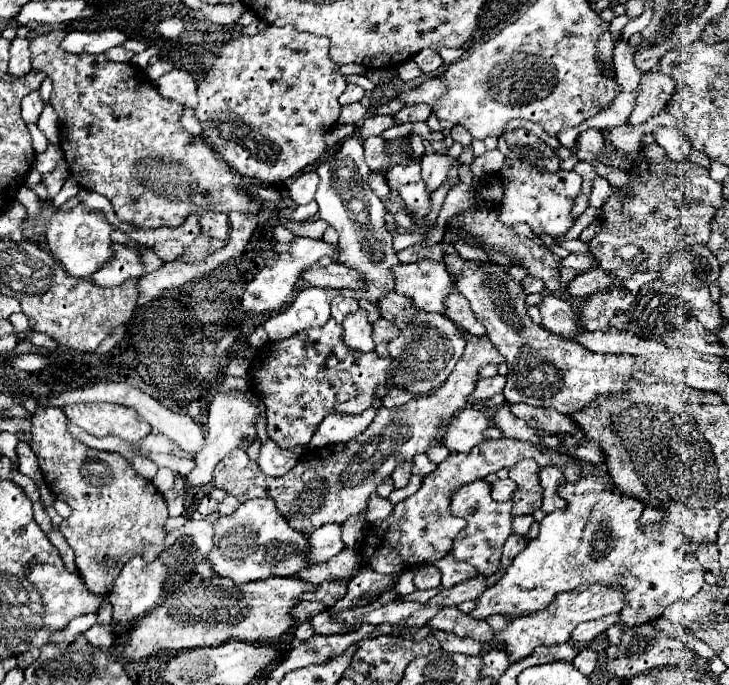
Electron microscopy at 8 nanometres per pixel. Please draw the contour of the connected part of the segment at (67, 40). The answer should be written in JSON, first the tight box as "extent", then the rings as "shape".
{"extent":[60,30,126,54],"shape":[[[120,30],[104,32],[68,32],[60,40],[60,48],[70,54],[102,54],[108,48],[120,46],[126,40],[126,34]]]}

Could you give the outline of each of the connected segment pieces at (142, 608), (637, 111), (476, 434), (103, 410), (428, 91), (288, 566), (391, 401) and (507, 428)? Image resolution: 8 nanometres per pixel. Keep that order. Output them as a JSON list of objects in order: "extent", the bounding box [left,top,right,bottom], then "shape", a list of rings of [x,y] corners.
[{"extent":[108,556,166,622],"shape":[[[140,556],[132,558],[114,582],[114,592],[108,602],[114,606],[114,620],[126,622],[158,604],[162,596],[162,582],[166,568],[160,560],[144,562]]]},{"extent":[628,72,674,126],"shape":[[[652,72],[642,76],[636,106],[628,118],[630,126],[644,124],[648,118],[656,116],[666,104],[670,102],[670,96],[674,96],[674,78],[666,76],[662,72]]]},{"extent":[442,408,490,452],"shape":[[[464,408],[446,428],[442,442],[454,452],[470,452],[470,448],[482,444],[490,424],[490,418],[482,410]]]},{"extent":[62,402,150,444],"shape":[[[80,402],[62,408],[66,418],[92,436],[118,436],[136,444],[150,432],[150,424],[136,418],[136,412],[110,402]]]},{"extent":[400,76,446,108],"shape":[[[432,76],[432,78],[428,78],[428,80],[424,80],[420,86],[402,92],[400,98],[402,98],[408,106],[424,102],[424,104],[430,104],[430,106],[434,108],[434,104],[438,102],[438,98],[444,96],[444,94],[446,94],[446,84],[442,84],[442,78],[440,78],[440,76]]]},{"extent":[208,498,310,584],"shape":[[[270,498],[240,504],[234,514],[222,516],[214,528],[214,548],[208,558],[220,576],[232,578],[236,584],[266,580],[270,576],[294,576],[310,564],[308,536],[290,528]]]},{"extent":[382,388,424,410],"shape":[[[394,388],[394,390],[388,392],[388,396],[382,398],[382,406],[394,410],[394,408],[404,406],[404,404],[408,404],[410,400],[416,400],[416,398],[420,398],[420,396],[424,396],[424,394],[412,394],[412,392],[406,392],[404,388]]]},{"extent":[494,404,544,448],"shape":[[[502,404],[502,406],[496,408],[494,424],[504,432],[506,438],[514,438],[514,440],[530,442],[530,444],[534,444],[536,448],[544,448],[542,442],[540,442],[538,432],[536,432],[534,428],[530,428],[530,426],[526,424],[526,420],[520,420],[520,418],[512,416],[508,404]]]}]

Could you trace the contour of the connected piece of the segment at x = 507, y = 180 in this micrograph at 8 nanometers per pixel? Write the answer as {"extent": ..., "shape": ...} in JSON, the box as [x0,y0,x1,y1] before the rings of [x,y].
{"extent":[494,148,582,238],"shape":[[[510,148],[504,166],[498,174],[494,174],[494,182],[498,182],[504,188],[504,196],[500,202],[494,204],[494,208],[498,212],[498,220],[502,220],[506,226],[526,222],[536,236],[550,234],[552,238],[560,238],[572,228],[572,206],[574,198],[582,188],[582,178],[574,170],[558,170],[552,174],[544,168],[534,166],[524,156],[522,148]]]}

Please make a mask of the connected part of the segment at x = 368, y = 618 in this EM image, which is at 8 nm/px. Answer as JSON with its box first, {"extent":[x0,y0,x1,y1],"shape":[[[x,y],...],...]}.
{"extent":[360,600,426,626],"shape":[[[394,600],[370,614],[364,614],[360,618],[360,622],[370,622],[370,624],[392,624],[398,626],[402,624],[402,620],[406,620],[406,616],[410,616],[410,612],[418,612],[418,608],[422,608],[426,604],[420,602],[402,602],[402,600]]]}

